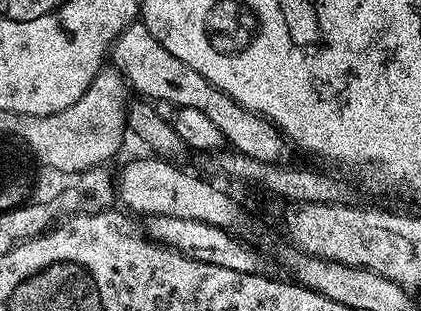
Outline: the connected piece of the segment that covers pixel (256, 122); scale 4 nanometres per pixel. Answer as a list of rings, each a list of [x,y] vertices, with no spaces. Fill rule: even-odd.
[[[143,22],[130,23],[119,34],[109,52],[109,63],[123,75],[133,91],[137,90],[143,94],[140,96],[160,104],[172,103],[172,108],[175,109],[188,107],[205,113],[205,117],[210,117],[213,125],[221,129],[224,140],[234,150],[245,153],[245,157],[257,157],[257,161],[266,163],[284,162],[283,154],[286,153],[287,147],[289,148],[289,143],[271,120],[245,109],[240,103],[233,101],[229,93],[213,85],[213,81],[201,77],[197,69],[192,69],[185,65],[185,61],[173,57],[173,53],[169,53],[169,49],[165,49],[165,45],[161,45],[157,37],[153,37],[153,33],[149,33]]]

